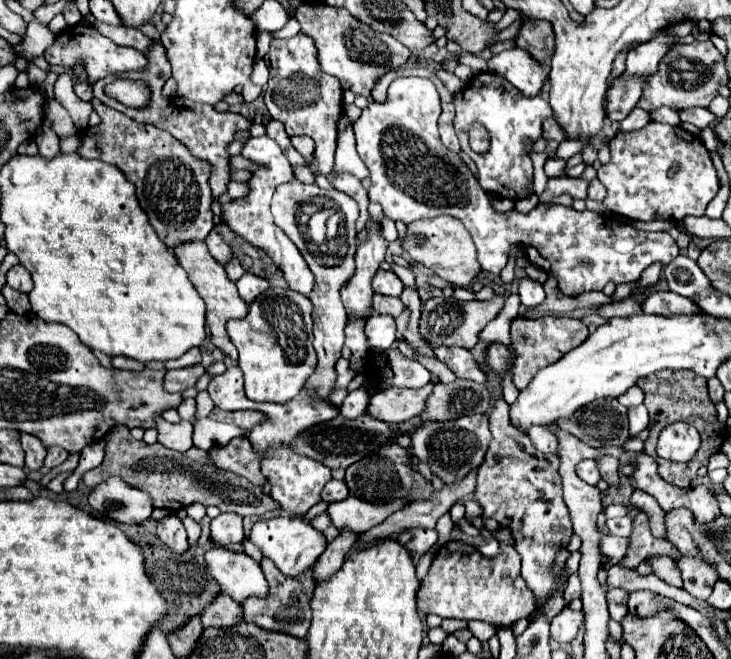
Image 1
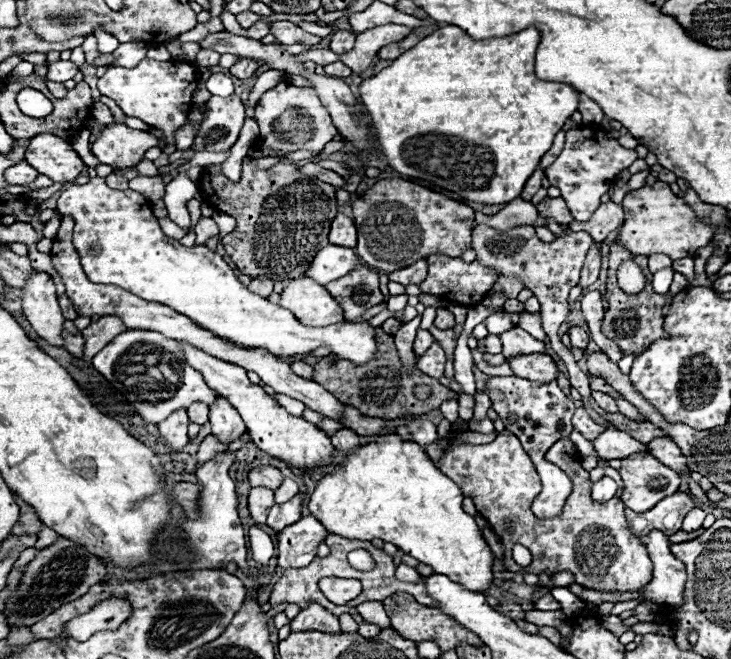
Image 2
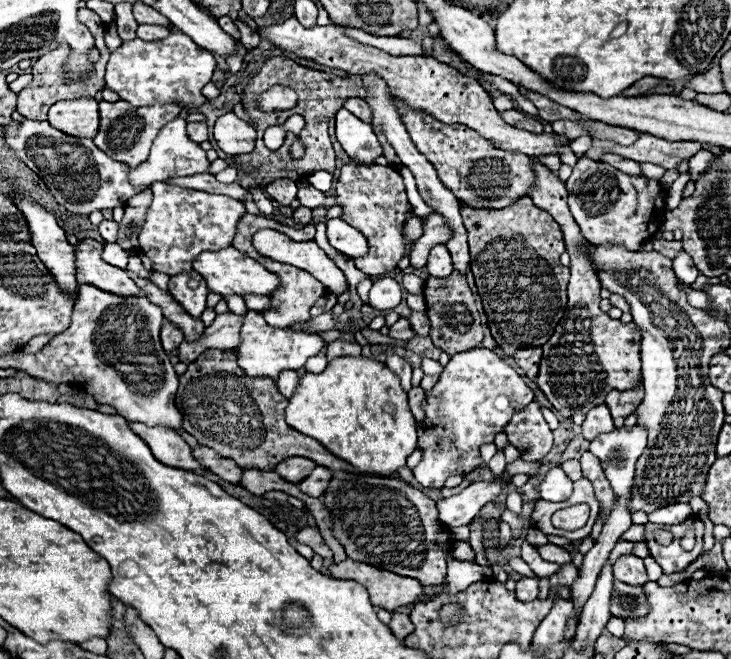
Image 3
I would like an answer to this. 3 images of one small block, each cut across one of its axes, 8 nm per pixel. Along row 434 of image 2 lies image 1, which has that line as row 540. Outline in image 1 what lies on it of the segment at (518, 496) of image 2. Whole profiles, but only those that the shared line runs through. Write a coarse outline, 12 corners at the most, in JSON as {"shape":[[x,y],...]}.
{"shape":[[514,538],[446,542],[418,590],[440,618],[514,626],[536,608]]}

